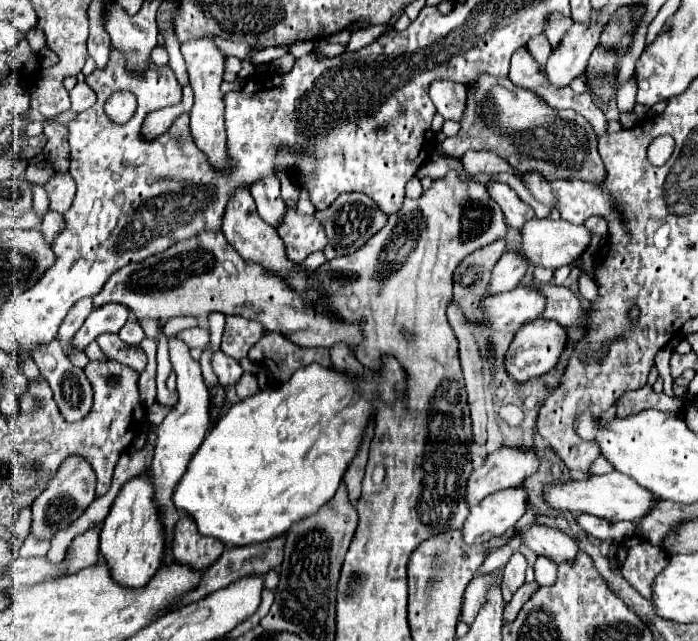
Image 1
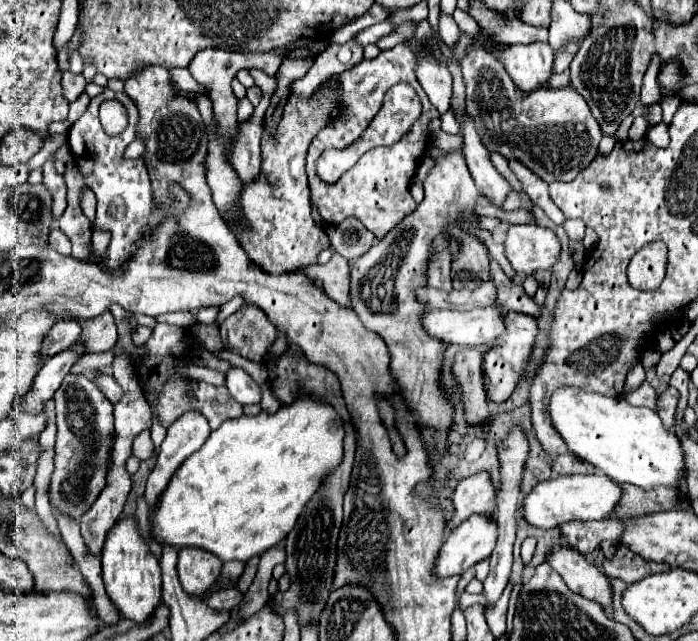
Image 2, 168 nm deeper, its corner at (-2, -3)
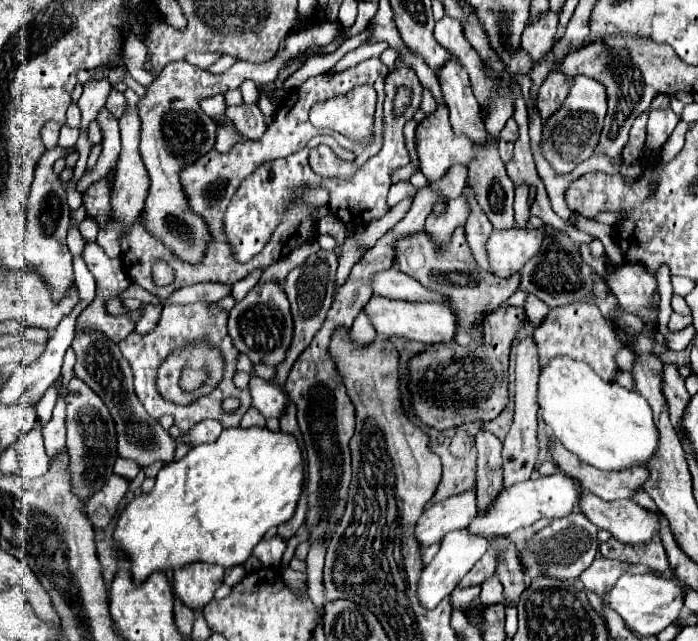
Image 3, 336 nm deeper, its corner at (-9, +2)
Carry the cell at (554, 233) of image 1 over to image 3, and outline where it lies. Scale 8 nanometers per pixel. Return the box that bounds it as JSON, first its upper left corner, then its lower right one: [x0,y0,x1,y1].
[485,230,541,278]

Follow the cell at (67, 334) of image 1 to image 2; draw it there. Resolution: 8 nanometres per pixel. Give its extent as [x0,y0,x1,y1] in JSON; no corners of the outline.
[42,319,82,361]

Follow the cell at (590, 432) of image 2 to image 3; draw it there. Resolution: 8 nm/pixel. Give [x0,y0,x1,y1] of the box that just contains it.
[537,356,657,470]

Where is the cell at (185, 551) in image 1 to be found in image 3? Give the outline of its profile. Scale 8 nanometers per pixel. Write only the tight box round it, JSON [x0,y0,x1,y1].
[173,564,223,610]

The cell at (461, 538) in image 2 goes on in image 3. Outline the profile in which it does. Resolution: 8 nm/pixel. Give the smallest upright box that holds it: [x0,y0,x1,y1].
[417,530,487,610]

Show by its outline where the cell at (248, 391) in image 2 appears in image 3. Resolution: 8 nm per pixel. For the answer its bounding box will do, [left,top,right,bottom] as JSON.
[249,378,287,420]

